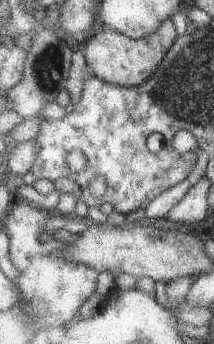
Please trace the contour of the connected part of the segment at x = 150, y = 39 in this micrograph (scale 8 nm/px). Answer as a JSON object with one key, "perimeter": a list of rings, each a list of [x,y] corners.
{"perimeter":[[[165,18],[165,22],[161,22],[161,26],[153,30],[153,34],[147,34],[145,38],[137,38],[137,40],[129,40],[127,36],[117,34],[113,30],[97,28],[95,36],[89,34],[89,38],[81,40],[81,52],[91,76],[97,76],[97,80],[109,82],[113,86],[133,88],[143,84],[155,72],[155,68],[161,64],[163,56],[167,54],[175,38],[177,34],[173,30],[171,18]]]}

